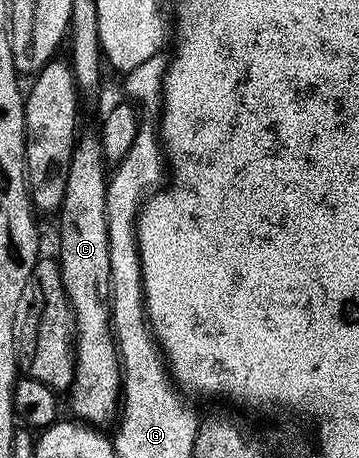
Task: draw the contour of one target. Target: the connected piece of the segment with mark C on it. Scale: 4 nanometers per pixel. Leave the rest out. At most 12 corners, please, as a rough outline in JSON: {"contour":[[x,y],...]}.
{"contour":[[74,144],[56,258],[72,312],[70,411],[115,422],[108,163]]}

